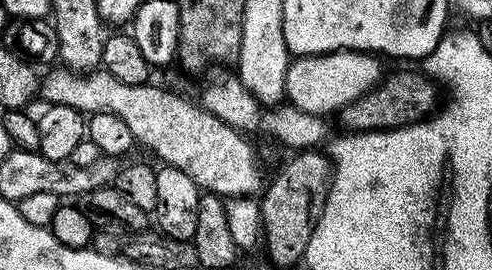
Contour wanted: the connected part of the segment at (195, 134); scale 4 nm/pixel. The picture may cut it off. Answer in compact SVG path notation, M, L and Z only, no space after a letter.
M64 67L54 68L54 73L44 74L43 80L39 85L39 93L43 98L46 97L46 102L49 105L66 105L67 107L75 107L80 113L86 115L90 113L98 113L99 111L111 111L113 115L119 115L121 119L126 120L127 127L131 127L131 135L134 142L138 146L146 145L147 148L157 152L158 162L170 165L171 167L179 167L179 171L183 171L191 179L195 179L195 183L204 192L216 193L218 197L222 199L228 199L231 197L251 197L260 194L263 189L263 181L261 183L261 165L257 162L257 153L253 150L253 145L248 136L242 135L238 130L232 129L227 123L223 123L223 119L219 119L215 115L211 115L206 109L201 108L200 104L196 100L188 101L185 97L180 97L177 93L172 93L169 89L160 89L159 86L153 85L154 83L146 83L143 85L128 85L127 83L119 83L119 79L115 79L115 75L111 75L106 69L100 67L86 72L86 73L74 73L71 69Z

